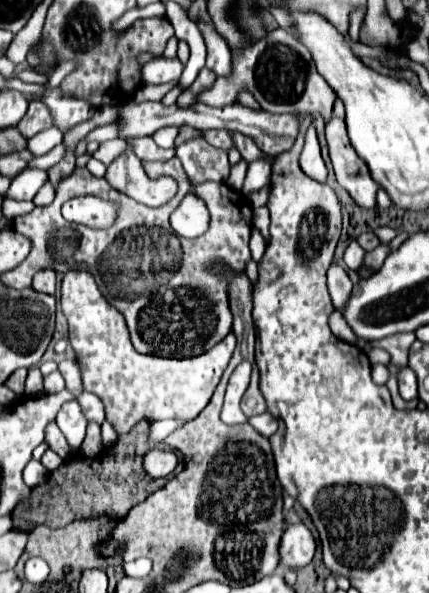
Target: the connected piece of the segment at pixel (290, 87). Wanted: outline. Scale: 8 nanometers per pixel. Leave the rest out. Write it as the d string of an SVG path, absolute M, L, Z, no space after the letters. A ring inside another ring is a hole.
M277 28L267 32L263 38L255 40L251 46L232 54L231 73L219 78L219 88L209 90L201 96L203 104L209 106L225 106L233 104L239 90L253 92L259 106L267 112L275 114L291 114L291 112L319 112L325 122L333 114L335 92L327 86L325 78L315 70L311 56L287 30Z

